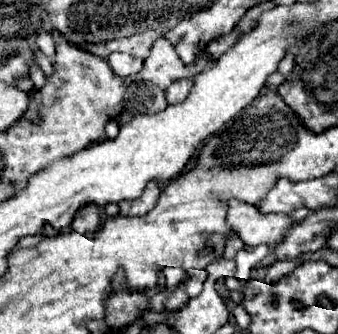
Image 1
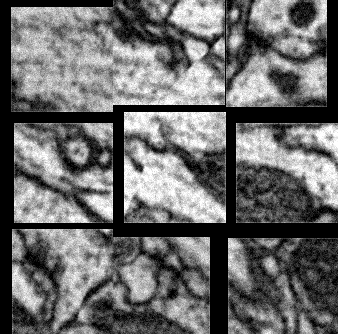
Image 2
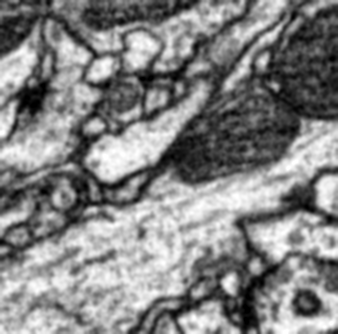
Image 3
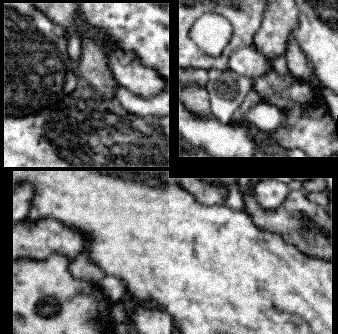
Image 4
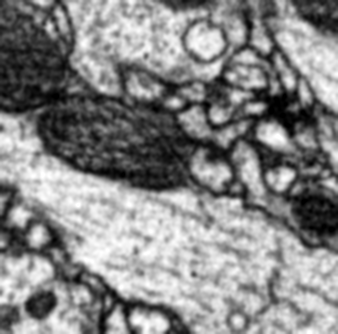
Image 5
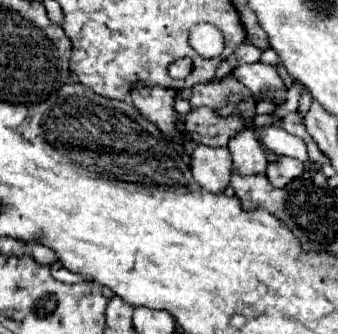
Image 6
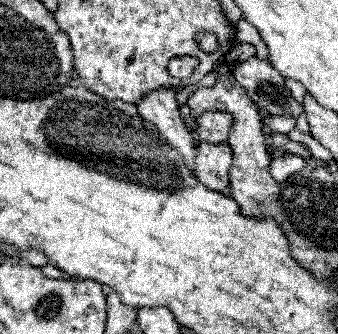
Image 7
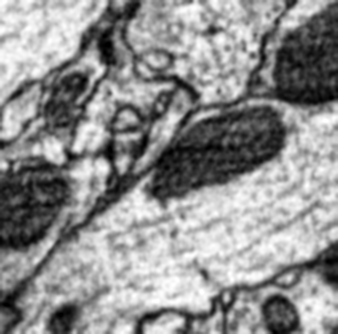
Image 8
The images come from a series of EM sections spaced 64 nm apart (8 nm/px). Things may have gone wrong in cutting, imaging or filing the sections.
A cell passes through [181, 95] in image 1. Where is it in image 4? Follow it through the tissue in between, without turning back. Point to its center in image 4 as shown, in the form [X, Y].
[196, 98]

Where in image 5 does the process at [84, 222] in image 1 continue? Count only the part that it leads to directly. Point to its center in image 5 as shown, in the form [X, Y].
[279, 178]

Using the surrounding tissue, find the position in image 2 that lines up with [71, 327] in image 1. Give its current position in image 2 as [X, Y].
[85, 23]

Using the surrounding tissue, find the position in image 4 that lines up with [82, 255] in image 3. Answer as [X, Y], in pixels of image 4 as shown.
[248, 265]

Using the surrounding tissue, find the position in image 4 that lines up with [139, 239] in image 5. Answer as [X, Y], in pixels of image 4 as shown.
[151, 242]

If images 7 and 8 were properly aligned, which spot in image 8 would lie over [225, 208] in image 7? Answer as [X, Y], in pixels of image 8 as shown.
[106, 214]

